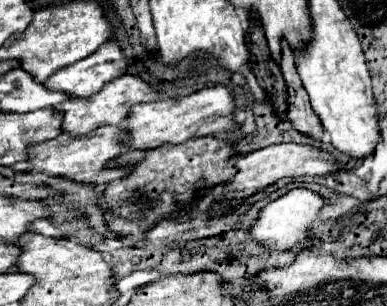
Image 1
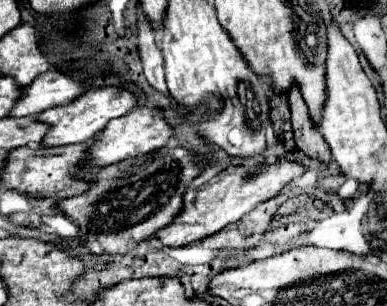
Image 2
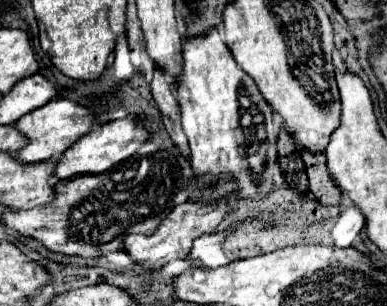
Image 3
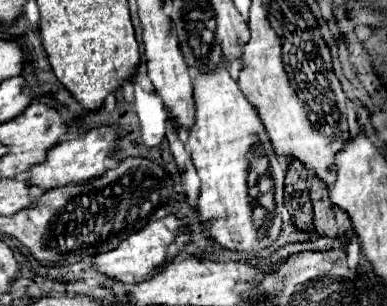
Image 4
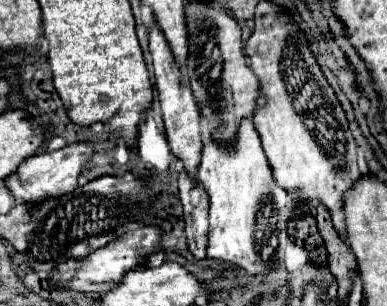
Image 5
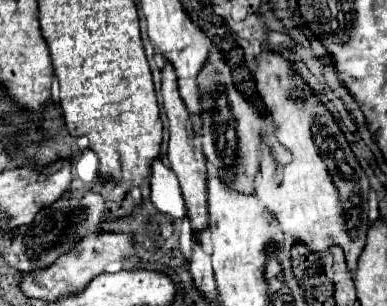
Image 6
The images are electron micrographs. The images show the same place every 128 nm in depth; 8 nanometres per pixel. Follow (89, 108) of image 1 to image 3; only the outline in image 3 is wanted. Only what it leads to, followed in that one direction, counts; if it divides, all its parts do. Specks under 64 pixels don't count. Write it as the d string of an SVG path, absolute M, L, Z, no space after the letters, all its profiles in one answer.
M50 100L48 104L44 104L42 108L36 108L36 112L28 112L14 124L20 130L20 134L28 138L28 144L22 150L18 150L16 160L22 164L38 164L38 162L56 160L76 140L88 134L94 124L96 124L96 114L90 112L88 108L78 106L76 102L70 102L70 100Z

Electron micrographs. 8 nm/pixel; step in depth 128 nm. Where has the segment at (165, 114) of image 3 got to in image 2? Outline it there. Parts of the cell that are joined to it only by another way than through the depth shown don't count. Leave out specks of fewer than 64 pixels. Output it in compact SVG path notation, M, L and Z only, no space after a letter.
M140 16L140 20L138 20L138 50L140 50L146 80L150 82L150 86L154 90L168 96L168 88L166 88L166 82L164 82L162 52L156 44L156 32L144 16Z

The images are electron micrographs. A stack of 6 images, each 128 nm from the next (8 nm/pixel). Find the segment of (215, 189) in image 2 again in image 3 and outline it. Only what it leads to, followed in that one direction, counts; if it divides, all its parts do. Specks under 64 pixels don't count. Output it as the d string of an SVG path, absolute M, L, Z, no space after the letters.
M184 202L178 204L152 234L140 234L140 236L126 236L124 238L124 252L130 254L132 262L142 266L144 270L160 270L172 260L186 258L192 250L192 242L204 234L216 232L218 224L226 218L228 206L226 202L212 202L212 204L202 204L202 202Z

